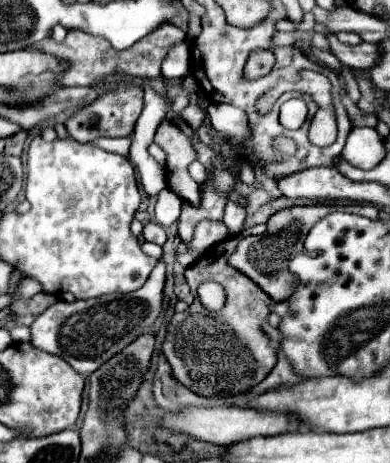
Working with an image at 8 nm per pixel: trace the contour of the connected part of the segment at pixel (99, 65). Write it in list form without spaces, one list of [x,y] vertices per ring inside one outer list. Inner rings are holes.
[[[163,23],[159,29],[151,31],[149,35],[145,35],[143,39],[139,39],[139,43],[135,43],[133,47],[125,49],[125,51],[115,51],[113,47],[107,49],[107,41],[103,37],[95,37],[83,31],[69,31],[63,43],[55,43],[53,37],[39,41],[37,45],[33,45],[33,49],[39,49],[43,53],[53,55],[55,59],[63,59],[67,63],[67,69],[57,77],[59,83],[63,87],[87,87],[93,85],[97,79],[109,77],[113,73],[125,73],[131,77],[145,77],[145,79],[153,79],[157,75],[161,75],[161,61],[167,55],[167,49],[173,43],[179,43],[185,39],[185,31],[181,31],[179,27],[171,25],[171,23]]]

